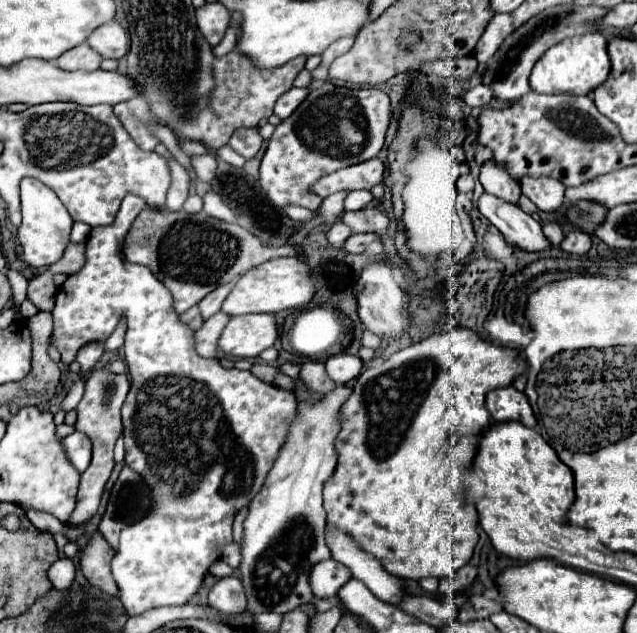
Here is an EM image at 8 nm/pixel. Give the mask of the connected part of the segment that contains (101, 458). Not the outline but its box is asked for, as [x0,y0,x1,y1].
[69,369,129,527]

